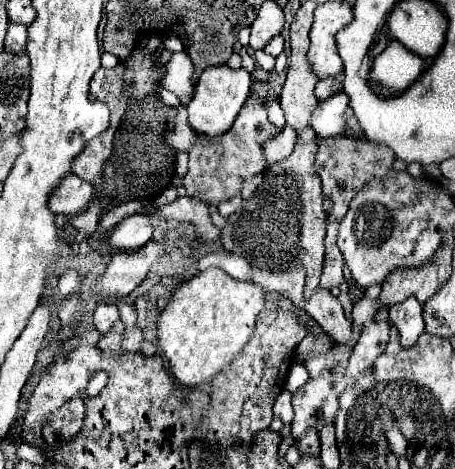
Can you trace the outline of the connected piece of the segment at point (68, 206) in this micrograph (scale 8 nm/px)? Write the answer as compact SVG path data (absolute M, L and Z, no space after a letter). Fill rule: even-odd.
M68 173L62 179L62 183L52 191L48 207L52 213L74 215L84 211L90 199L92 199L92 185L88 185L74 173Z

